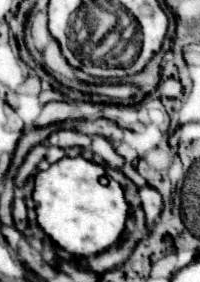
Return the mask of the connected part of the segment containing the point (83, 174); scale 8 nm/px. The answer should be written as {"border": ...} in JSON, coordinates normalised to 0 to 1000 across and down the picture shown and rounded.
{"border":[[[400,550],[310,557],[170,635],[170,720],[190,798],[320,890],[400,911],[490,904],[550,883],[620,826],[640,777],[640,713],[590,642],[530,621],[530,599]]]}

